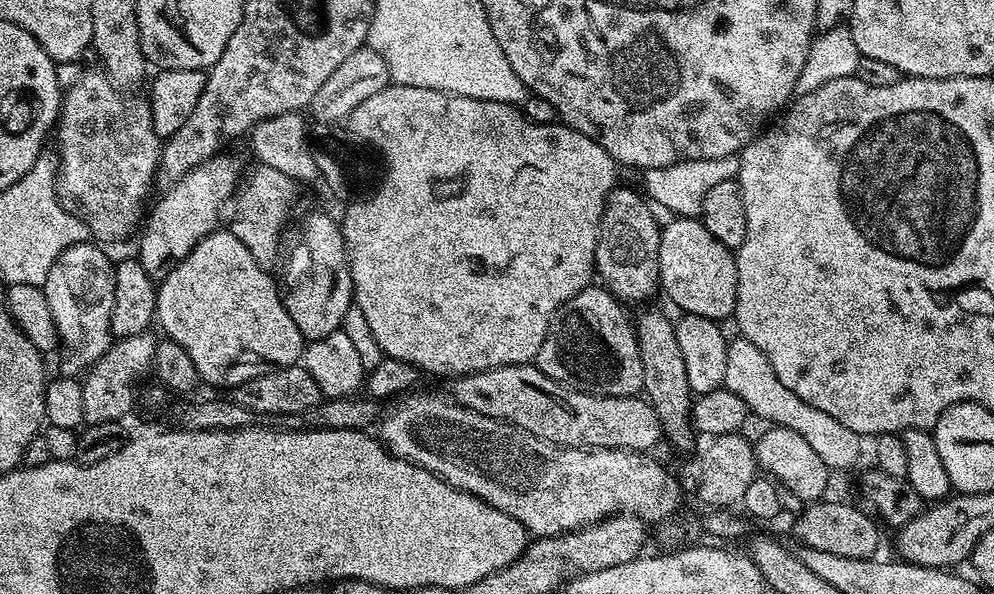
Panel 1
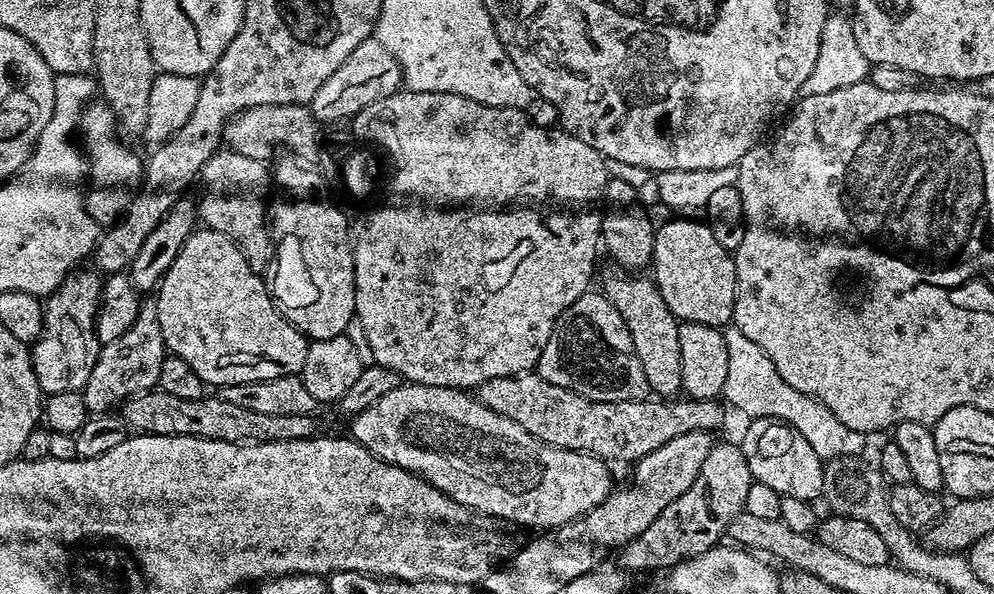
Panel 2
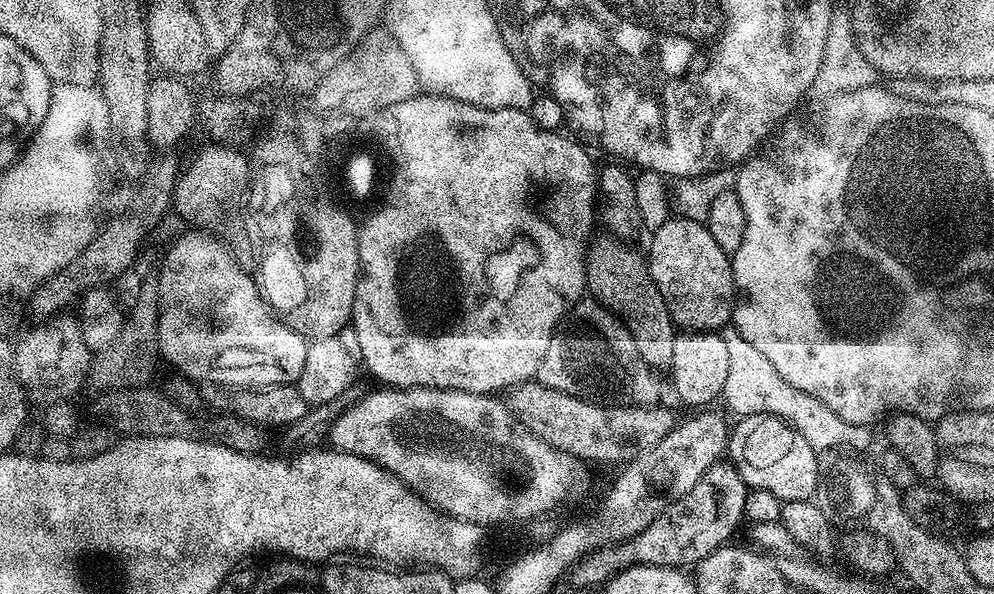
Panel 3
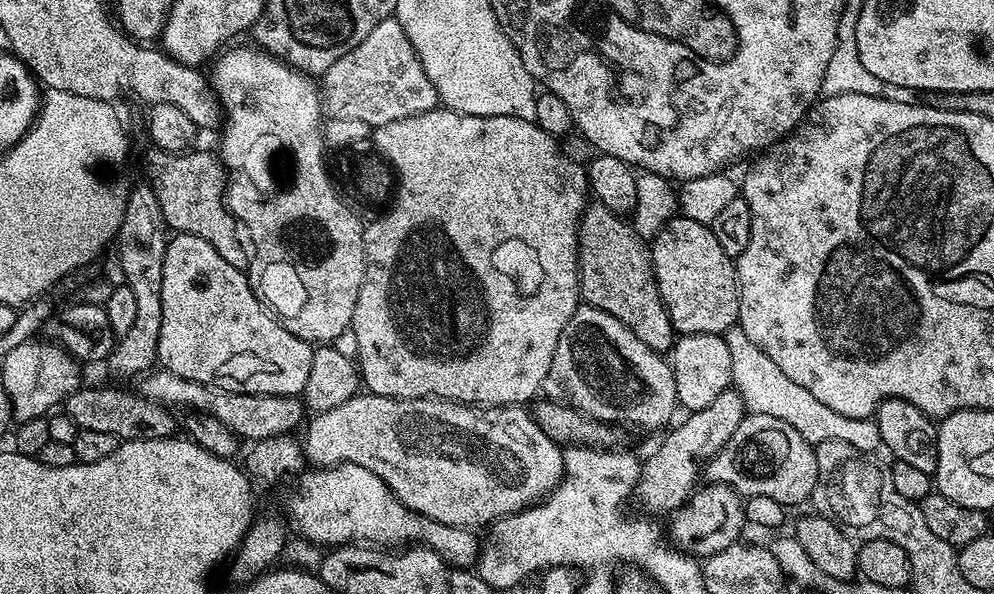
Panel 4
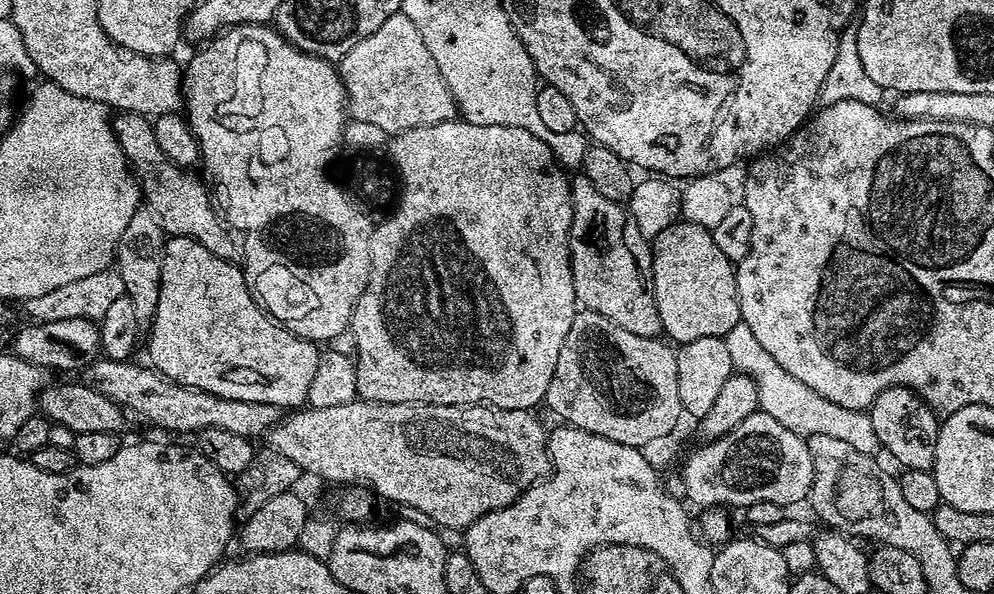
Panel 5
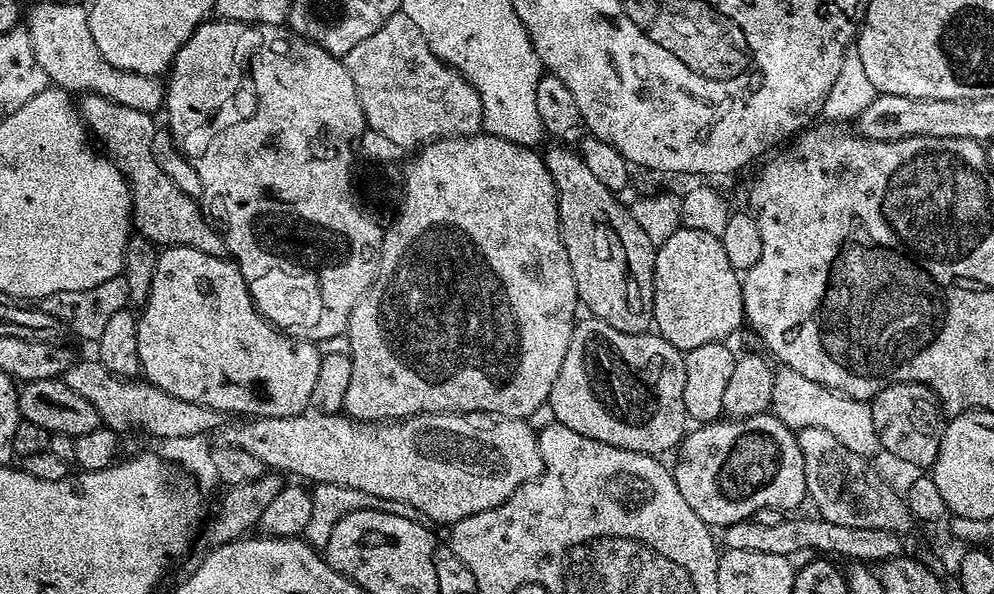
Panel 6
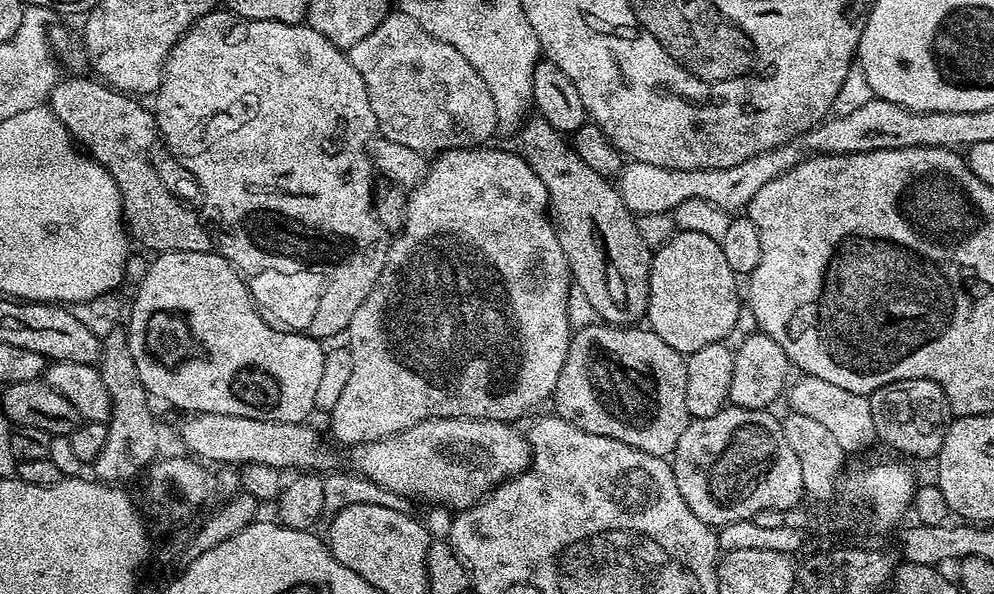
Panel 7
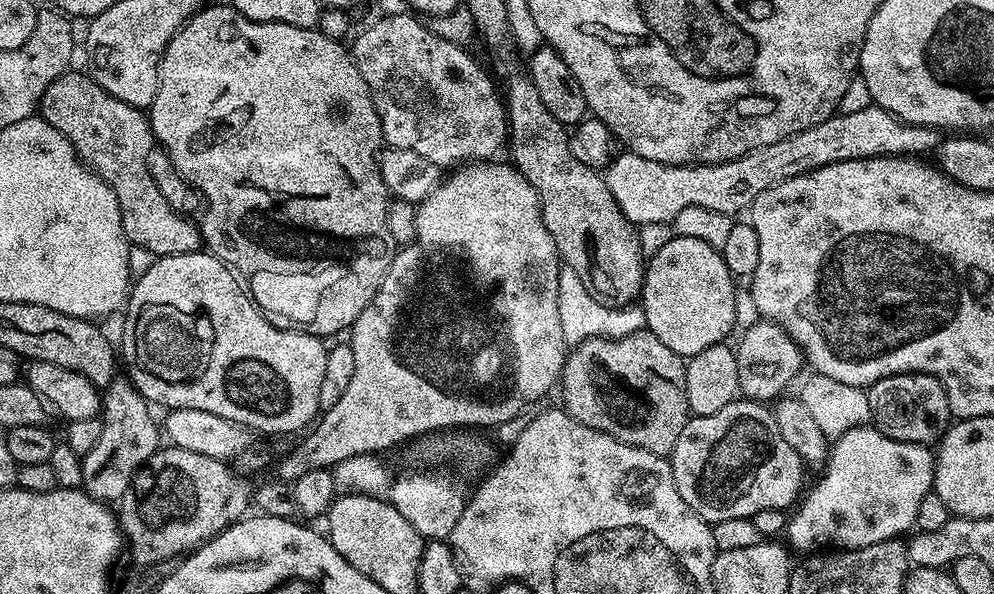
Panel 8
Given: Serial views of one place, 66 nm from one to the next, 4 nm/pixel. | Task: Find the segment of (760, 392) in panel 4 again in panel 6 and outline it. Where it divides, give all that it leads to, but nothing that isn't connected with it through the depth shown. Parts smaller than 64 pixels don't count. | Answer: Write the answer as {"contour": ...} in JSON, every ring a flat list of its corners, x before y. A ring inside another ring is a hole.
{"contour":[[777,367,772,373,774,388,772,390,771,415,777,416,787,428,817,428,826,430,826,434,834,434,846,450,865,458,872,458,875,452,881,451,878,430,874,430,874,414,872,405,867,400,855,400,843,396,841,392,830,390,818,382,810,382,798,370]]}

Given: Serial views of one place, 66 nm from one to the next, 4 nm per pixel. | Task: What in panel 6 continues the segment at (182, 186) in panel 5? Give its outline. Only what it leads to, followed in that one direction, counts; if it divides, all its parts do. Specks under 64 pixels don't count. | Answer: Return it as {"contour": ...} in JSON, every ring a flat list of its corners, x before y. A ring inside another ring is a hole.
{"contour":[[91,94,79,97,78,111,89,133,99,141,102,148,104,143,103,151,123,174,132,191,131,223,139,235,151,240,156,246,182,244,211,256,225,255,224,237,206,219,201,205,193,197,182,194,182,190,178,190,178,186,174,186,174,182,170,182,170,178,158,170,158,162,154,162,152,153,154,125,148,121,151,120,149,113,130,110,129,107,122,107]]}

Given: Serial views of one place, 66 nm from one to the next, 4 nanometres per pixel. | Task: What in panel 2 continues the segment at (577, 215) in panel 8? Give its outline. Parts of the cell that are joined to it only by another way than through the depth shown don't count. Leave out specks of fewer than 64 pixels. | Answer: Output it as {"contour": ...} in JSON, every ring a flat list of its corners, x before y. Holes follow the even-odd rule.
{"contour":[[628,270,615,271,604,280,604,296,614,306,614,310,622,314,622,322,626,322,626,330,630,330,634,354,638,354,638,362,642,362,642,374,646,374,649,389,660,398,675,397,684,386,682,346,678,342,681,321,676,319,670,306,666,306,655,279]]}

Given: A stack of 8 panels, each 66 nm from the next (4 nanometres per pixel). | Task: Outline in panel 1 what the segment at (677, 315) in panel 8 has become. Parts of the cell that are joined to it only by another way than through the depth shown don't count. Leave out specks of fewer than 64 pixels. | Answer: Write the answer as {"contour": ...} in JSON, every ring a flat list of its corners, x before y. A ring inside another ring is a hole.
{"contour":[[672,218,660,229,660,249,658,266,660,267,660,288,684,314,698,314,717,322,731,317,736,311,736,257,733,249,722,246,710,230,696,218]]}

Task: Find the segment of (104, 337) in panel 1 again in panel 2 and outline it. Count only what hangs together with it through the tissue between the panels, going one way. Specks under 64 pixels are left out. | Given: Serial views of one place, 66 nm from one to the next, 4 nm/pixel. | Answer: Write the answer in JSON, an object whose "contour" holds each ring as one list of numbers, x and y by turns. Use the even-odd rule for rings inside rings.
{"contour":[[80,270,68,272,55,292,47,297,43,305,44,331,30,348,38,386,41,393,48,396,84,389,90,378,90,370,94,370,94,362,98,362,98,354,102,347,96,332,102,276,95,270,78,271]]}

